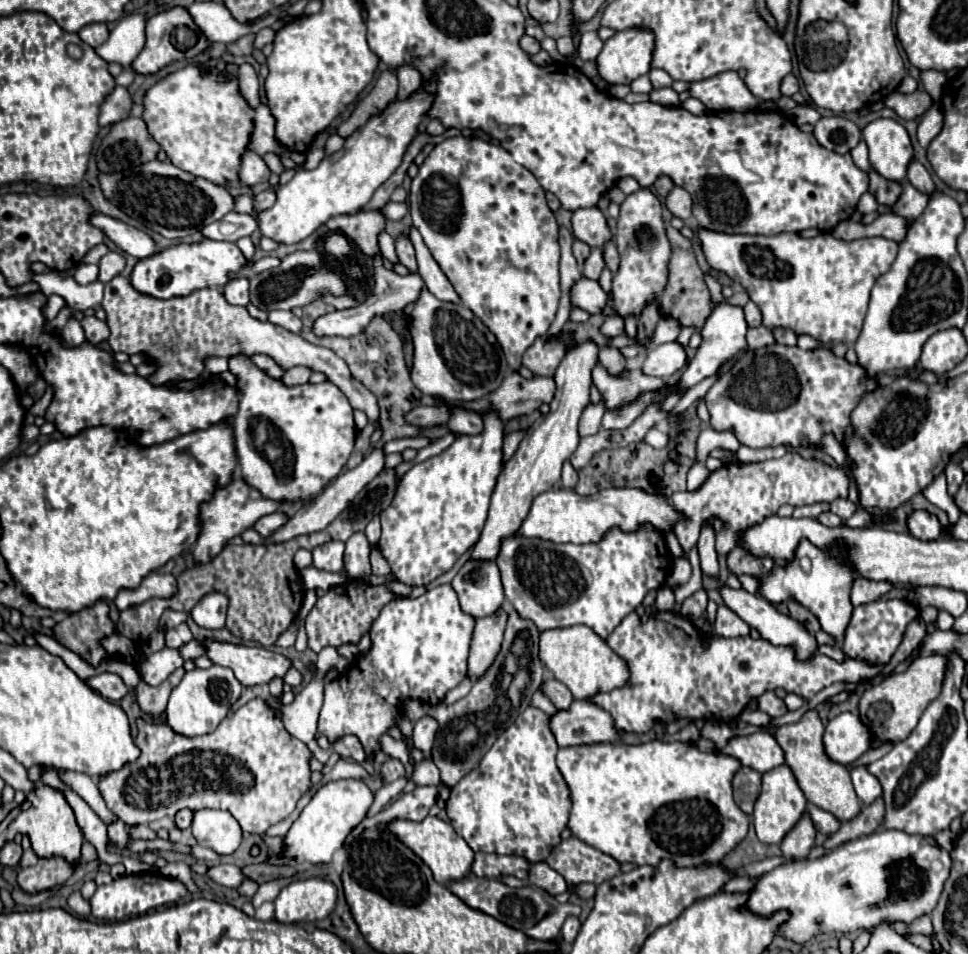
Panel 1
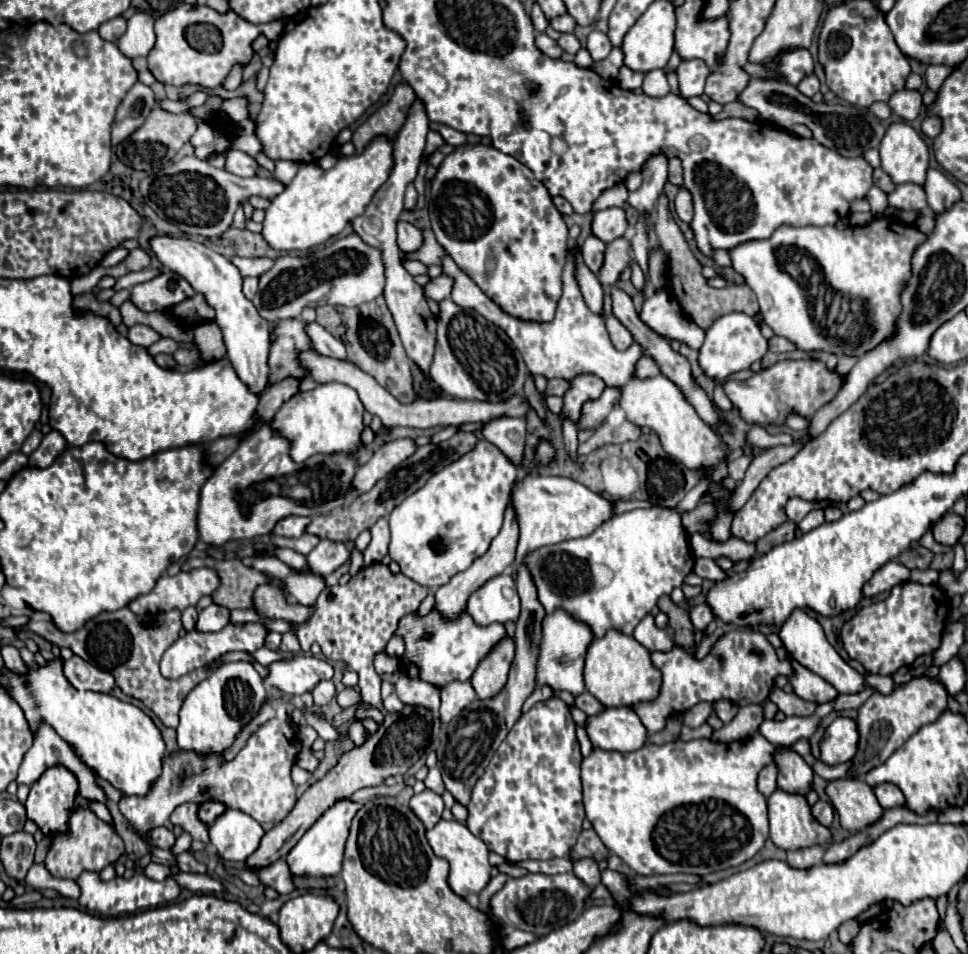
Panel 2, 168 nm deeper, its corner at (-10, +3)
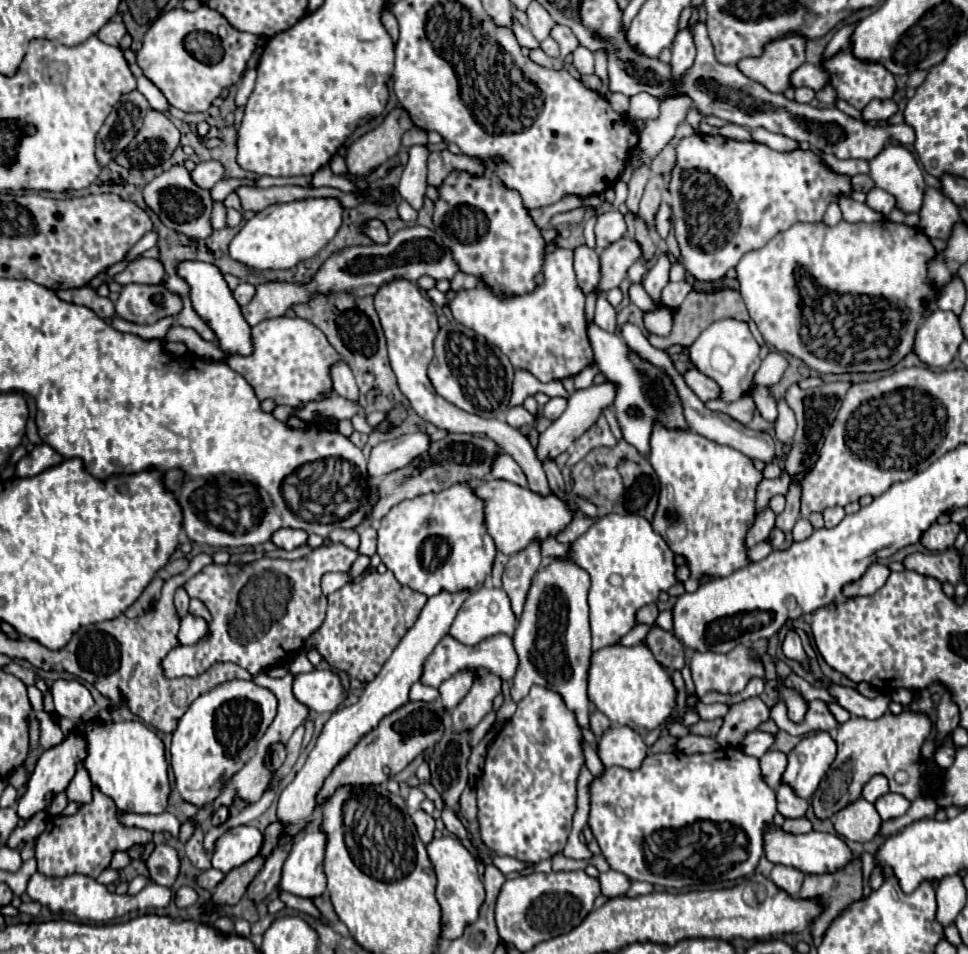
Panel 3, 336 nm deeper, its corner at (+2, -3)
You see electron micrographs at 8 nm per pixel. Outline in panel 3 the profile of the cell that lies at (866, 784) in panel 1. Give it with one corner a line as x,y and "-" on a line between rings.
888,792
884,798
878,798
878,802
874,806
876,806
878,814
882,816
882,820
890,820
890,818
902,816
908,810
910,802
904,796
900,796
900,794

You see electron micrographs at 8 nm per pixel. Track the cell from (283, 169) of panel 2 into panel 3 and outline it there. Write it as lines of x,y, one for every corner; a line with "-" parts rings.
220,180
220,182
216,182
212,188
210,188
210,196
214,198
214,200
220,200
220,202
224,202
224,198
232,192
232,190
236,190
238,186
244,186
244,184
252,184
252,180

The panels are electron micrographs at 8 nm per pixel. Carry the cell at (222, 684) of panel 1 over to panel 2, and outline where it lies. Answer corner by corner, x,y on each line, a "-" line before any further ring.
228,662
210,672
206,680
196,684
184,698
178,724
178,746
182,750
224,752
240,732
240,728
258,712
266,700
266,690
260,674
250,662

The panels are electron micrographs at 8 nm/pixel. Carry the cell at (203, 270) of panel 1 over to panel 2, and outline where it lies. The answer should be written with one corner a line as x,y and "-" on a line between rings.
162,270
156,278
136,284
132,288
130,300
134,302
136,308
144,312
154,312
154,310
168,310
172,304
178,304
194,294
194,288
184,280
182,276

